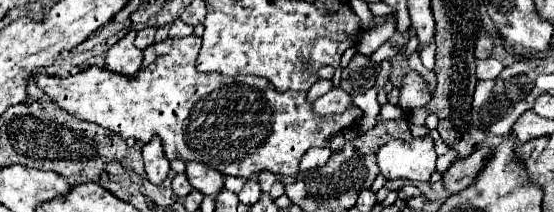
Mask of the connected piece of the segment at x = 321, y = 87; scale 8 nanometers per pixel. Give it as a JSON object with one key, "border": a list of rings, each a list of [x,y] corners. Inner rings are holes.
{"border":[[[320,79],[320,81],[316,81],[316,83],[312,85],[312,89],[306,93],[306,97],[308,97],[308,101],[310,101],[310,103],[314,103],[318,97],[322,97],[324,93],[328,93],[330,89],[332,89],[332,81]]]}

